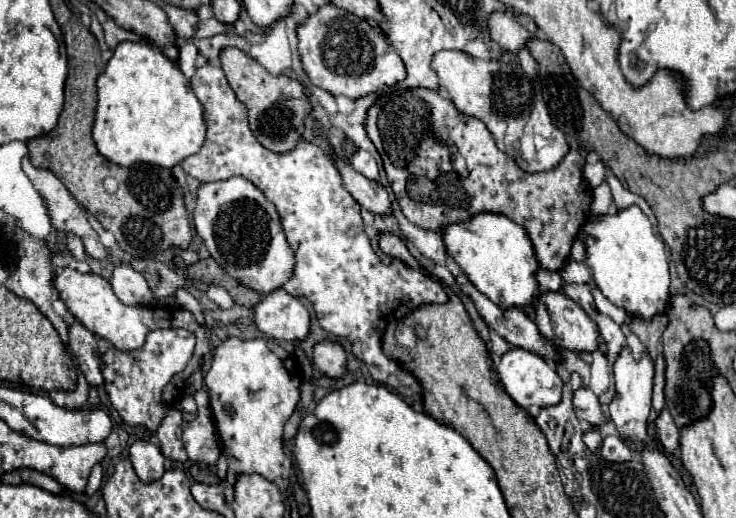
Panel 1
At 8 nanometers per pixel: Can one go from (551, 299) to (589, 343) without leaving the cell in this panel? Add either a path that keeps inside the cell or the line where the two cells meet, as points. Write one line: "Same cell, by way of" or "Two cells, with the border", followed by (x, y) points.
Same cell, by way of (571, 337)

